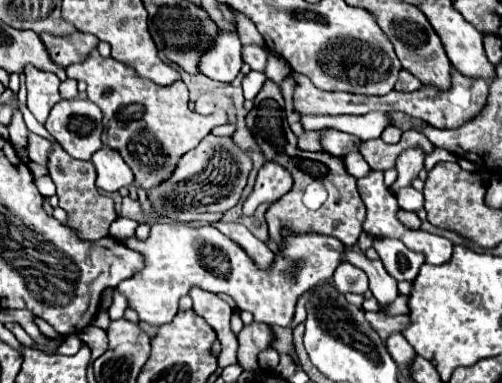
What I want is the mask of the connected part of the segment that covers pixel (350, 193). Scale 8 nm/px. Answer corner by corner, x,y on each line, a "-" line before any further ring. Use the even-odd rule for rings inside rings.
272,80
264,82
262,90
254,98
254,108
246,116
246,126
250,128
250,132
256,140
256,144
260,146
264,158
268,162
272,160
272,162
284,166
294,178
292,189
280,200
272,202
266,210
266,224
270,228
270,240
280,248
282,246
282,230
288,228
294,234
316,232
316,234
334,236
340,242
344,242
346,246
356,244
356,240
362,232
362,222
366,218
366,206
364,206
364,202
356,190
356,178
348,174
346,164
340,156
334,156
334,154
324,152
324,150
306,152
306,150
298,148
298,138
290,130
290,124
284,116
284,98
282,98
276,82
272,82
-
314,180
318,180
328,190
328,200
318,210
310,210
302,202
304,188

